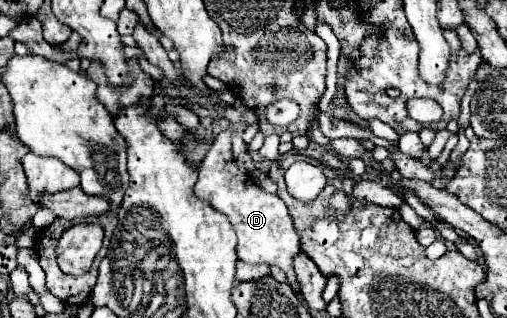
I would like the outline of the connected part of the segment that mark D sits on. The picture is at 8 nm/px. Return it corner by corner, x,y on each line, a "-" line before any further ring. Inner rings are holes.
224,130
216,136
214,144
206,152
206,158
200,164
200,178
196,182
196,196
210,202
216,210
224,212
238,234
238,258
248,264
272,264
278,266
288,276
288,284
302,300
298,280
294,276
292,260
300,252
298,234
292,226
292,218
286,210
286,204
276,196
268,194
254,184
254,180
240,172
232,156
232,130

